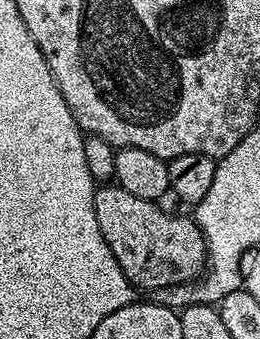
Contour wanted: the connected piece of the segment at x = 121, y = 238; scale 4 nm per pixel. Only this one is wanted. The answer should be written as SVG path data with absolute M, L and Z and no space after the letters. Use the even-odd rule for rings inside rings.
M117 183L103 184L94 191L96 223L100 223L100 231L116 263L139 290L184 285L195 280L208 265L206 240L193 216L181 217L162 207L157 201L136 199L136 195L124 191Z

